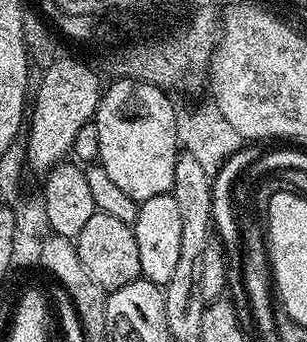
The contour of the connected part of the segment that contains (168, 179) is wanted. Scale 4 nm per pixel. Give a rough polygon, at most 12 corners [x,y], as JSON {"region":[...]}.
{"region":[[105,86],[98,161],[133,201],[174,187],[167,90]]}

